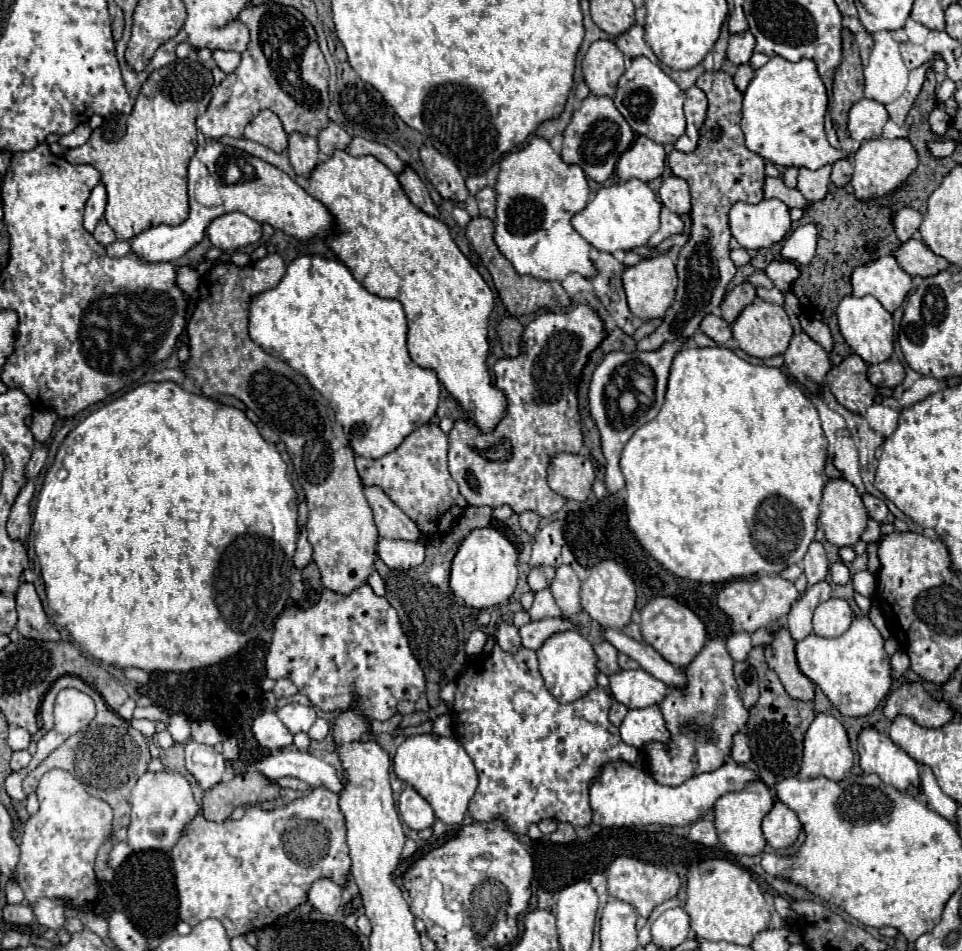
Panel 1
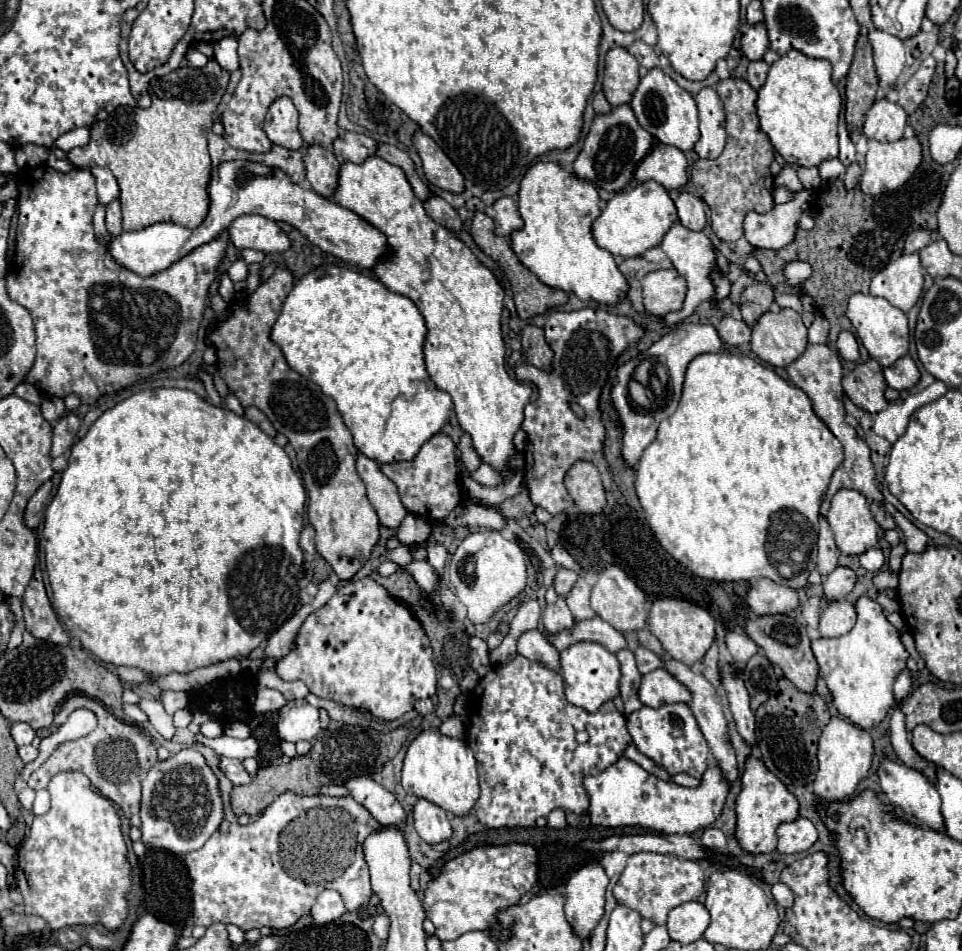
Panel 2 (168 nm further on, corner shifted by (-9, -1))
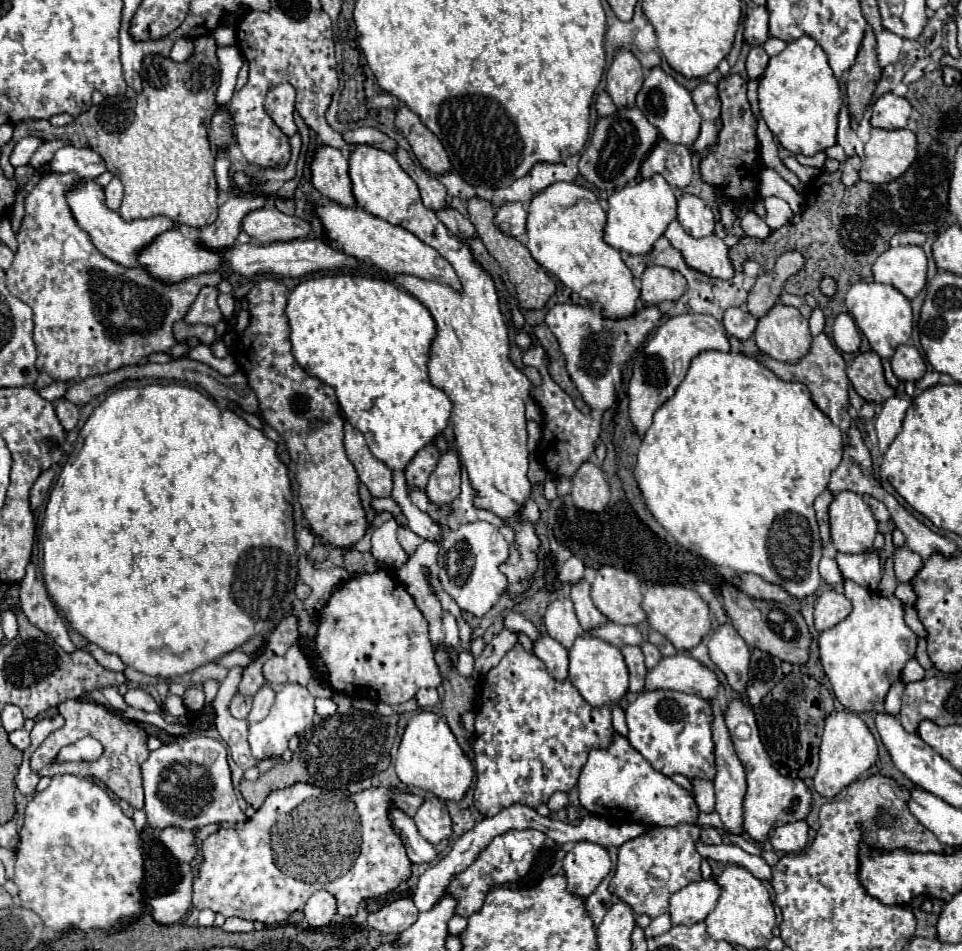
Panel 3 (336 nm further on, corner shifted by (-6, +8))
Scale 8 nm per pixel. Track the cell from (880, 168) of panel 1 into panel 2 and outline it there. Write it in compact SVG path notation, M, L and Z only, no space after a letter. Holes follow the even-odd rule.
M915 137L893 143L869 141L861 189L867 195L893 191L909 181L921 163L921 145Z

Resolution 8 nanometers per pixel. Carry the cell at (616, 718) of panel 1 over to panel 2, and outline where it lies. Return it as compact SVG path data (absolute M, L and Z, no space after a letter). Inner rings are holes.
M623 649L617 653L617 659L621 663L621 697L625 701L625 715L637 711L643 707L643 703L637 699L637 689L641 685L641 673L635 665L635 655L629 649Z

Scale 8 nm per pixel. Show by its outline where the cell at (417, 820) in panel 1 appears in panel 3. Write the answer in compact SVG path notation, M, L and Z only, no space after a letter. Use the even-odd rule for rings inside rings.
M426 798L414 814L414 822L418 826L418 832L430 844L438 844L440 840L452 836L452 820L444 800L440 798Z

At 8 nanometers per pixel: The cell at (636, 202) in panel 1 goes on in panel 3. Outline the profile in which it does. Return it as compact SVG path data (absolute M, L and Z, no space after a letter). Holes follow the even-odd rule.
M656 174L634 184L626 184L622 190L616 190L608 198L608 220L604 226L604 240L622 252L628 254L648 254L652 244L664 234L666 226L676 218L676 198L668 182Z

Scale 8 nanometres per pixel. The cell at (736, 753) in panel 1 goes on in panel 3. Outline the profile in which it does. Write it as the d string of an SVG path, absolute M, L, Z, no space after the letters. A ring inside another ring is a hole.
M722 624L708 642L712 662L722 670L730 688L738 698L746 702L746 682L748 682L748 662L750 650L742 636L734 630L732 624Z

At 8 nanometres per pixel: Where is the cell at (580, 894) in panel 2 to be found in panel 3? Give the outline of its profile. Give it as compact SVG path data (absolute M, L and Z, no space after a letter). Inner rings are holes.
M578 842L564 858L564 874L570 894L588 898L610 872L606 848L592 842Z

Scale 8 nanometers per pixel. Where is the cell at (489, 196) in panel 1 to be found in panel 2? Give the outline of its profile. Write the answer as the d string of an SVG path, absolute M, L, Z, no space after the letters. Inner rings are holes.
M501 197L493 205L495 209L495 233L499 237L509 237L513 231L523 229L523 219L517 209L517 201L513 197Z

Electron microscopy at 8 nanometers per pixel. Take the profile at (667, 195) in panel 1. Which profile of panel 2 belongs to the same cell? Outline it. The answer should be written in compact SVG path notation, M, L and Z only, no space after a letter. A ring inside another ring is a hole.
M681 193L675 201L675 207L679 211L679 223L691 231L703 231L707 217L705 217L705 207L703 201L697 195L691 193Z

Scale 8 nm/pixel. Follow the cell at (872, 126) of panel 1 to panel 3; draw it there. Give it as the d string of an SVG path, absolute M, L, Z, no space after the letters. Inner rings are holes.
M892 92L882 94L870 108L872 108L870 124L874 128L884 128L884 130L904 128L910 118L910 112L912 112L910 102Z

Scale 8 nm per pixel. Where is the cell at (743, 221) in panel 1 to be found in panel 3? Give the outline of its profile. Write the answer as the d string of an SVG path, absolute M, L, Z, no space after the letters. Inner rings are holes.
M748 210L746 214L744 214L744 218L742 218L742 228L744 228L744 234L746 236L752 236L752 238L768 238L770 236L770 226L756 214L756 212L752 212L752 210Z

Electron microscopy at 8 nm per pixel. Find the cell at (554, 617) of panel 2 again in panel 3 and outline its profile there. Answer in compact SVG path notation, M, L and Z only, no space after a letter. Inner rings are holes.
M568 598L554 600L554 602L548 604L546 614L544 614L544 624L546 624L548 634L566 648L572 646L576 636L584 634L582 626L576 620L572 602Z

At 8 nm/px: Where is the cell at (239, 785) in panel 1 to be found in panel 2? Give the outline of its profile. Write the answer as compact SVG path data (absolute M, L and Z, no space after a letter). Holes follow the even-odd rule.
M341 725L335 731L325 729L321 731L321 737L315 739L307 755L295 757L287 765L259 769L253 783L233 787L231 793L233 809L237 815L243 813L259 815L285 791L293 791L297 795L319 795L319 789L323 785L341 785L347 783L351 777L377 773L383 769L387 761L391 761L399 753L407 735L409 727L399 727L389 733L379 733L373 727L359 727L359 725Z

